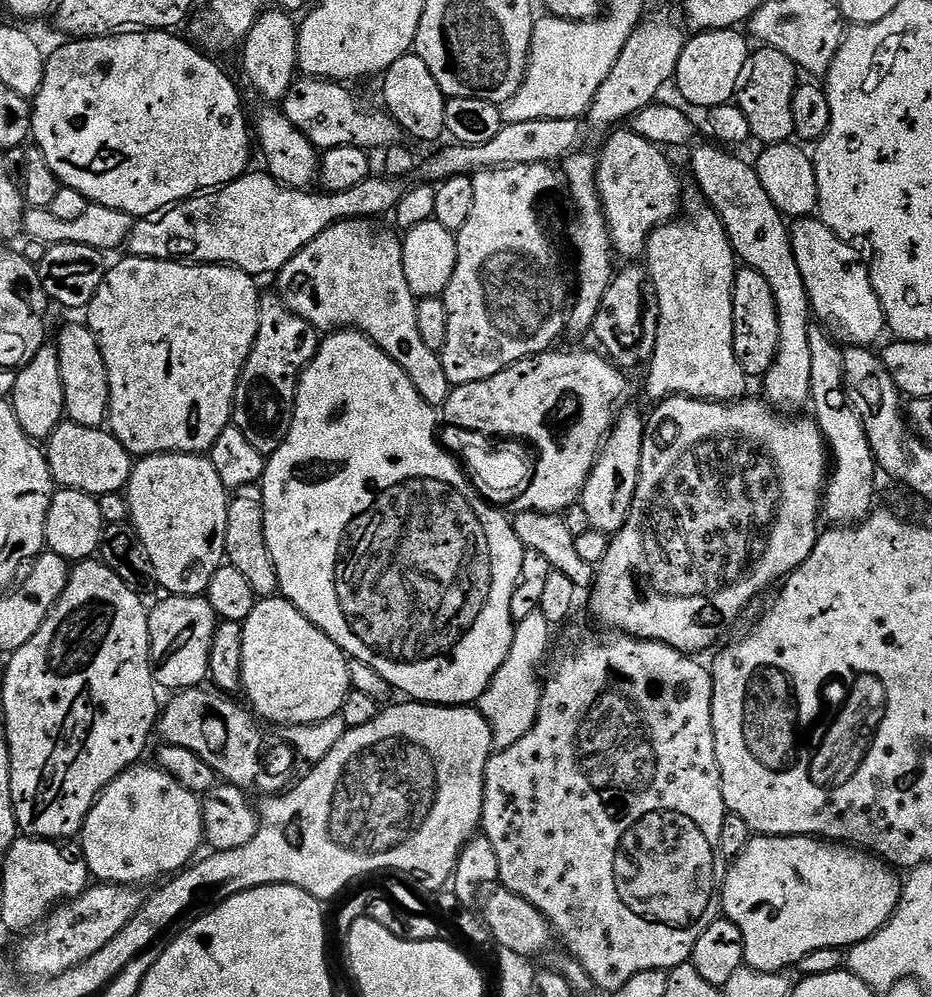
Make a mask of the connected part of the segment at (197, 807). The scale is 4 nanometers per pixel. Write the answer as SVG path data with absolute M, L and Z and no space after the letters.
M137 762L132 765L131 768L125 770L118 778L111 780L101 792L100 797L96 799L91 810L88 812L88 817L84 819L83 829L78 837L78 843L81 844L82 855L84 861L88 864L88 871L97 881L106 884L130 884L133 886L144 886L147 880L159 881L161 878L171 877L173 874L189 867L197 859L200 844L205 843L204 839L204 805L201 797L195 792L191 792L186 786L182 786L179 780L175 780L169 772L165 772L163 768L159 766L153 766L144 764L145 762Z

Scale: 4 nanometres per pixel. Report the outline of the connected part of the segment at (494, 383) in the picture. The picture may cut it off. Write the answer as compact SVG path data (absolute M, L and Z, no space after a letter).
M549 350L527 360L519 360L517 364L511 364L506 370L485 380L455 385L443 406L442 416L443 419L445 416L448 419L447 423L454 428L481 432L487 436L515 438L531 445L538 453L538 459L534 464L532 485L520 499L519 507L534 512L560 514L579 501L588 476L596 465L600 449L608 439L608 433L611 432L616 417L625 407L628 380L624 377L627 375L607 355L599 351L596 351L597 353L556 351Z

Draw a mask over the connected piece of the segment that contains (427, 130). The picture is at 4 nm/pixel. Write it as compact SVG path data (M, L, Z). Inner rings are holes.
M409 54L398 58L394 66L390 66L383 73L384 101L383 107L388 115L393 116L398 126L409 137L416 140L436 140L446 132L446 106L448 100L445 97L442 86L434 82L434 74L430 74L430 66L422 62L422 58L415 54Z

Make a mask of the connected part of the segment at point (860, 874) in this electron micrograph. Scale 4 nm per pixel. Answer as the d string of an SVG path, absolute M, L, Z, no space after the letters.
M756 834L753 835L752 840L748 843L748 849L737 860L731 861L730 867L727 869L724 878L722 912L730 922L734 922L734 926L738 926L738 930L742 930L745 965L759 972L783 973L785 970L788 970L784 968L790 967L791 964L792 967L799 965L800 960L806 958L806 954L814 954L814 950L822 950L823 948L847 950L853 944L873 936L882 926L886 926L886 922L892 917L900 901L902 880L901 877L898 878L895 874L897 875L879 856L867 850L849 846L844 842L829 842L815 836L761 836Z

